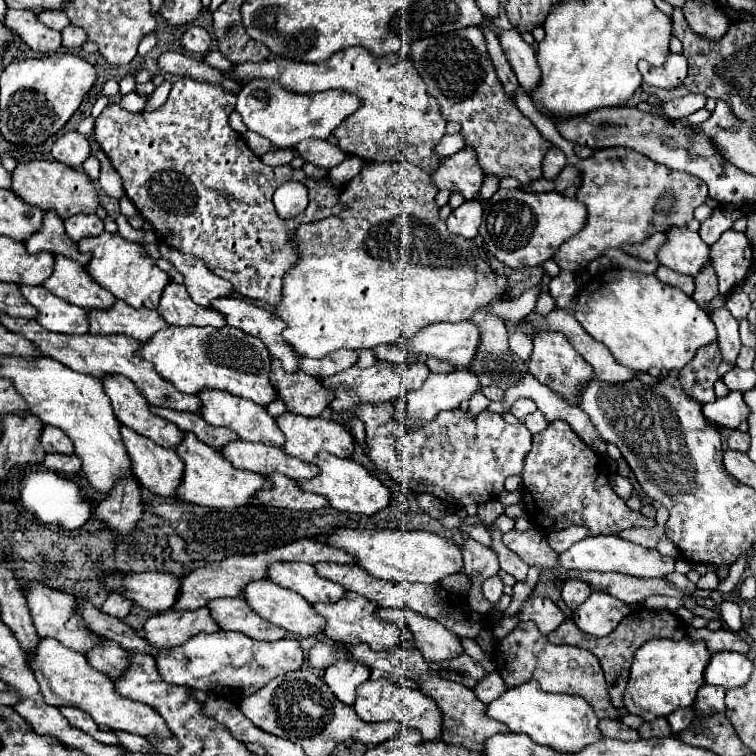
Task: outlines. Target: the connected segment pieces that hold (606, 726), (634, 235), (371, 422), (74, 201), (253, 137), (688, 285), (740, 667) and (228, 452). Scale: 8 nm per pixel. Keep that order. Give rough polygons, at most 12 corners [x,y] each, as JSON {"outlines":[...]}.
{"outlines":[[[601,720],[603,736],[639,740],[637,730],[621,720]],[[521,88],[517,108],[583,172],[589,216],[555,252],[581,272],[607,248],[685,226],[707,186],[631,148],[585,160]],[[361,404],[377,470],[453,506],[523,472],[531,432],[489,410],[401,422]],[[49,160],[15,168],[13,192],[59,218],[93,214],[87,174]],[[245,132],[245,142],[257,156],[263,156],[277,146],[267,138]],[[659,266],[655,276],[661,282],[693,294],[695,282],[691,276],[677,274]],[[717,652],[705,682],[737,688],[749,680],[753,662],[739,652]],[[231,442],[221,452],[235,468],[269,476],[313,478],[315,464],[281,448]]]}

